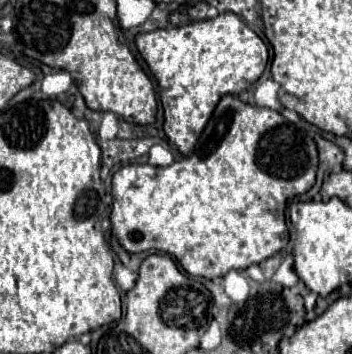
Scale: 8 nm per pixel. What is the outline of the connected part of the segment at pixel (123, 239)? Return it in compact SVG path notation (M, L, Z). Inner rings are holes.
M223 96L211 116L211 120L207 122L195 152L187 158L181 158L177 162L173 162L171 166L165 168L155 168L149 164L127 164L123 168L119 168L113 174L113 210L111 210L111 232L113 236L119 240L119 244L127 250L127 252L145 252L145 250L161 250L169 256L173 256L187 274L191 276L203 276L203 278L221 278L225 276L229 270L245 270L251 264L259 264L263 260L267 260L269 256L277 254L289 240L289 230L285 224L285 210L287 210L287 200L307 192L313 184L315 184L315 172L317 172L317 146L315 140L301 128L297 128L295 124L287 122L279 112L271 110L271 108L261 108L261 106L251 106L241 102L235 96Z

